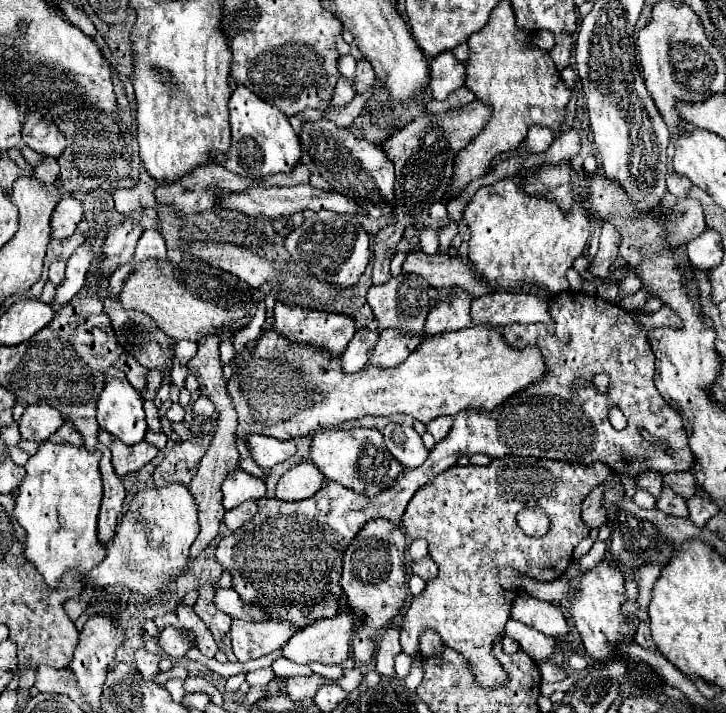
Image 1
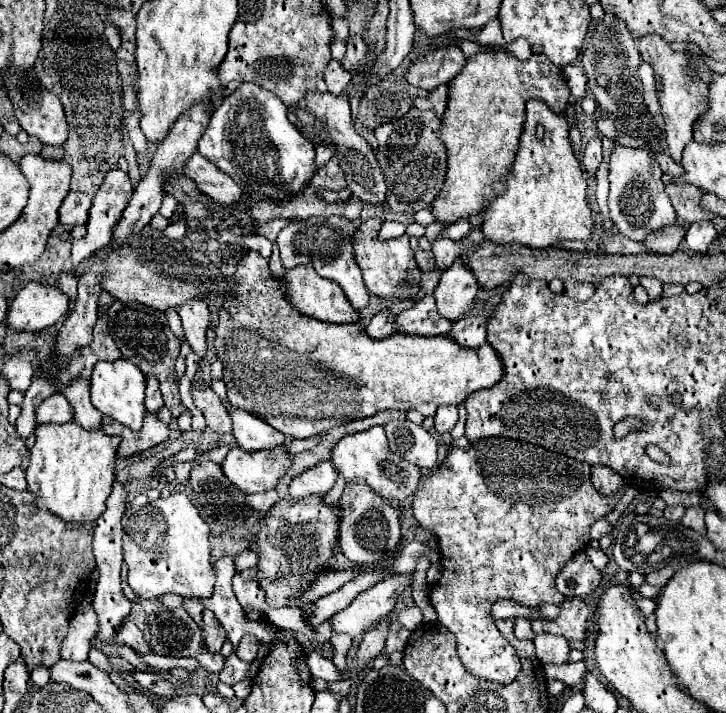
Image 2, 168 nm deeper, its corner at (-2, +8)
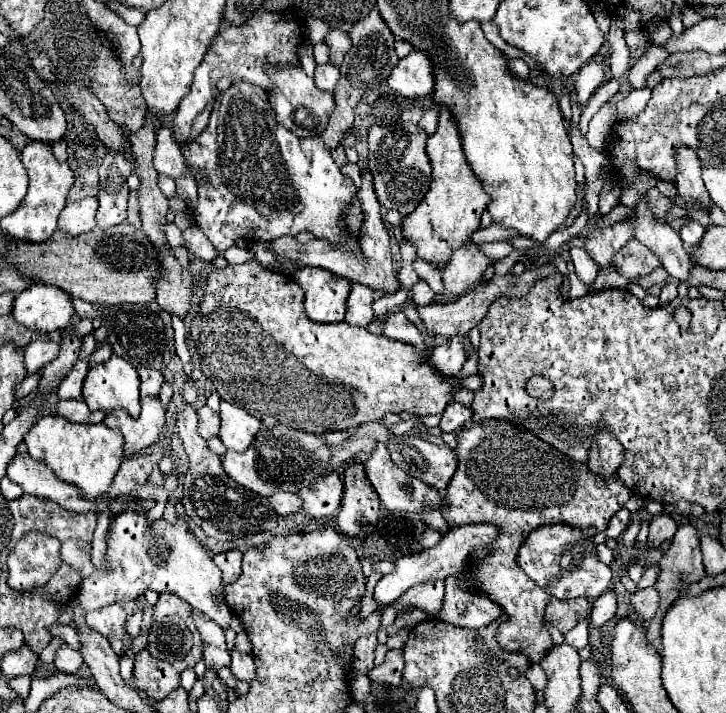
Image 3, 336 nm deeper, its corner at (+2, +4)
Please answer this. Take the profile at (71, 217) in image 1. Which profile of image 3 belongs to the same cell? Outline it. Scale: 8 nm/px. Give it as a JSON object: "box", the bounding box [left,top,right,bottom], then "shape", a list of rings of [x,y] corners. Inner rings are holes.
{"box":[58,198,96,236],"shape":[[[82,198],[76,202],[68,202],[58,218],[58,228],[68,236],[80,236],[90,232],[96,226],[96,198]]]}

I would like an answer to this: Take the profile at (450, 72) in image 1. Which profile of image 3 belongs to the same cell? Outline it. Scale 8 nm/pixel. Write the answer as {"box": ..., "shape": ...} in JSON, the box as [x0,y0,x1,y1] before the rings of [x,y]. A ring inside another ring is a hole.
{"box":[388,50,434,96],"shape":[[[416,50],[402,58],[388,76],[388,86],[402,96],[430,96],[434,92],[434,72],[430,58]]]}

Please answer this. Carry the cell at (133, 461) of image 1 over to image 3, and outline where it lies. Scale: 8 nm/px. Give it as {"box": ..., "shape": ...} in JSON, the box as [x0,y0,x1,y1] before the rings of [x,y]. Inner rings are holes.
{"box":[104,398,164,454],"shape":[[[142,398],[140,402],[142,402],[142,412],[140,412],[138,420],[132,420],[126,412],[110,412],[110,414],[106,416],[106,420],[104,420],[104,424],[106,424],[108,428],[118,428],[118,430],[124,434],[124,440],[126,440],[126,442],[124,442],[124,452],[126,452],[126,454],[140,452],[142,448],[154,444],[154,442],[158,440],[158,436],[160,436],[162,426],[164,426],[164,408],[162,408],[160,400],[158,400],[158,398]]]}

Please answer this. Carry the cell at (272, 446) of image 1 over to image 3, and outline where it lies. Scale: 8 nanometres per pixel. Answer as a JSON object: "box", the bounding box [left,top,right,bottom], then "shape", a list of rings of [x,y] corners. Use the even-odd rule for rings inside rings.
{"box":[218,400,262,452],"shape":[[[224,400],[220,402],[220,418],[222,424],[218,436],[224,446],[234,452],[244,452],[262,430],[262,422],[258,418]]]}

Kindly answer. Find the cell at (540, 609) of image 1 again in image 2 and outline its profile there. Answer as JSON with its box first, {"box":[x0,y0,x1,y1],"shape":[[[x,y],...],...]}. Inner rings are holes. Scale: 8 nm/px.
{"box":[490,600,538,620],"shape":[[[498,600],[492,606],[490,616],[494,620],[502,620],[502,618],[538,618],[534,608],[526,608],[518,602],[512,602],[512,600]]]}

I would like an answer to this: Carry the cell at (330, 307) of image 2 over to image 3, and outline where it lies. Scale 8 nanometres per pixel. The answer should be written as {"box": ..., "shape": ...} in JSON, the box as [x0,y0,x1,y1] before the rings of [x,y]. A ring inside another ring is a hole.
{"box":[294,266,350,322],"shape":[[[304,266],[294,274],[304,290],[304,308],[314,322],[342,322],[346,314],[346,298],[350,282],[314,266]]]}

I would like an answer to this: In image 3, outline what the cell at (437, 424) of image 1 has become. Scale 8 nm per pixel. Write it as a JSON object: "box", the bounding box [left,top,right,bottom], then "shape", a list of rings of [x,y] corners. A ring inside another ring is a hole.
{"box":[440,402,472,432],"shape":[[[450,402],[446,406],[446,410],[442,412],[442,420],[440,420],[440,428],[442,432],[454,432],[458,430],[462,424],[466,424],[472,418],[472,410],[458,404],[458,402]]]}

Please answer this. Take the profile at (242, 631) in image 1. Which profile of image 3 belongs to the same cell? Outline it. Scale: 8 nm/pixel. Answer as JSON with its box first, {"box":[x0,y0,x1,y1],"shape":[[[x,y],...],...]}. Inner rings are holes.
{"box":[230,650,256,682],"shape":[[[232,650],[230,656],[232,656],[230,670],[234,672],[236,678],[240,678],[240,680],[244,680],[244,682],[250,682],[252,678],[256,678],[254,660],[252,660],[250,654],[242,654],[242,652],[238,652],[238,650]]]}

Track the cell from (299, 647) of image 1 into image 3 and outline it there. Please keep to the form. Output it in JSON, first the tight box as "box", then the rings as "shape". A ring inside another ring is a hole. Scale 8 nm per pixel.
{"box":[374,524,496,608],"shape":[[[472,524],[472,526],[460,526],[454,530],[448,530],[444,534],[444,538],[440,540],[440,544],[436,544],[430,550],[424,550],[420,554],[412,554],[412,556],[404,556],[400,560],[394,562],[394,572],[392,574],[384,574],[376,588],[374,588],[374,602],[378,604],[378,608],[392,604],[392,600],[400,598],[408,588],[422,584],[422,582],[432,582],[432,580],[444,580],[446,576],[460,576],[460,572],[464,572],[464,564],[468,558],[468,552],[472,552],[472,548],[492,540],[492,536],[496,536],[496,528],[494,526],[484,526],[484,524]]]}

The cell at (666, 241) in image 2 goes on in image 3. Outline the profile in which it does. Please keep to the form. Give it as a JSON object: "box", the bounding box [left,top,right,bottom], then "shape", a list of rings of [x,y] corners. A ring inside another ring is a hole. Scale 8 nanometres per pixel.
{"box":[614,240,660,278],"shape":[[[630,240],[614,256],[614,266],[626,278],[636,278],[636,276],[644,276],[644,274],[652,272],[654,268],[658,268],[660,260],[658,260],[658,256],[648,246],[644,246],[638,240]]]}

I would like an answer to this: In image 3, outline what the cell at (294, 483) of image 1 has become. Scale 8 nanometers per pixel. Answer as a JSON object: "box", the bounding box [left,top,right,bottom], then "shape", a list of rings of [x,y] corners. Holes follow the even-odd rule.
{"box":[296,472,342,516],"shape":[[[330,472],[316,480],[312,486],[300,488],[296,494],[302,498],[302,510],[308,516],[336,516],[342,498],[342,480],[336,472]]]}

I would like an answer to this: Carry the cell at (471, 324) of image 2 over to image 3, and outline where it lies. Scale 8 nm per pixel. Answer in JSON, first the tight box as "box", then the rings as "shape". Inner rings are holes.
{"box":[432,334,468,378],"shape":[[[454,334],[446,344],[440,344],[432,350],[432,362],[438,368],[440,374],[452,378],[456,374],[460,374],[464,362],[468,360],[468,352],[464,342],[464,334]]]}

